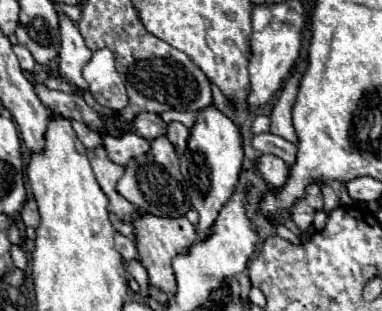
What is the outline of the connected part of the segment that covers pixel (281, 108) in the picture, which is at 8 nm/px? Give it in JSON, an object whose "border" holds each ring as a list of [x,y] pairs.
{"border":[[[304,58],[298,68],[294,70],[294,74],[286,80],[284,84],[284,90],[272,110],[272,124],[270,124],[270,132],[272,134],[278,134],[282,138],[286,138],[288,142],[298,142],[298,136],[296,136],[296,130],[292,126],[292,106],[294,106],[294,100],[296,100],[296,94],[298,94],[298,86],[300,86],[300,80],[304,76],[308,68],[308,58]]]}

